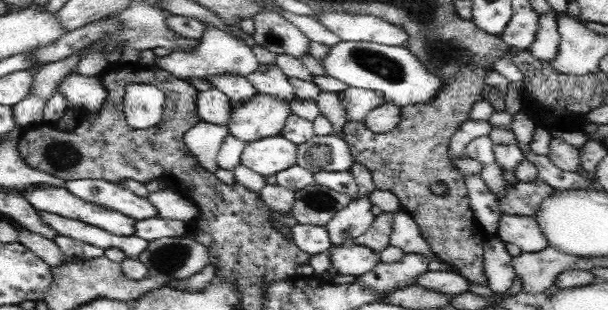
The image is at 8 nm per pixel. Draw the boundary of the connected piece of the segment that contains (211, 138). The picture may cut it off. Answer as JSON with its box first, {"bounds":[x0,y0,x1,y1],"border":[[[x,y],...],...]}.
{"bounds":[185,120,228,175],"border":[[[200,120],[194,127],[186,131],[185,144],[198,164],[215,175],[219,169],[217,153],[226,135],[228,135],[226,126]]]}

